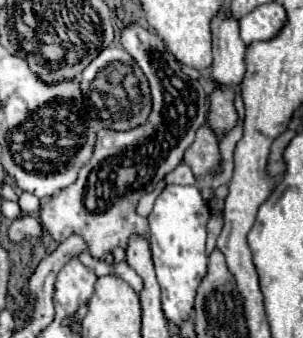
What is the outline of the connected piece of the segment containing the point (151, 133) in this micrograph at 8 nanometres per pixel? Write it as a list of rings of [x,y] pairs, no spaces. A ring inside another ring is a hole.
[[[130,25],[130,27],[124,29],[120,41],[122,41],[122,47],[142,67],[142,71],[144,71],[144,75],[146,75],[146,79],[150,83],[150,95],[152,95],[150,119],[146,123],[142,123],[142,127],[134,127],[130,131],[100,129],[98,131],[98,139],[96,139],[96,147],[94,147],[94,155],[80,169],[78,181],[72,183],[70,187],[66,187],[66,189],[62,189],[54,197],[46,199],[42,203],[42,207],[40,207],[42,225],[52,235],[54,241],[64,241],[64,239],[68,239],[74,233],[82,235],[86,239],[86,243],[88,243],[90,255],[94,259],[104,259],[106,263],[112,261],[112,255],[110,255],[112,249],[116,249],[116,247],[126,249],[126,243],[128,243],[130,235],[148,235],[148,219],[140,217],[136,213],[138,199],[140,199],[142,193],[154,191],[156,185],[176,165],[182,163],[186,147],[190,147],[190,143],[194,143],[194,135],[206,123],[206,113],[208,113],[206,93],[204,93],[202,85],[198,81],[190,79],[188,75],[184,79],[180,63],[170,55],[170,51],[166,49],[164,41],[154,33],[154,29],[144,29],[140,25]]]

